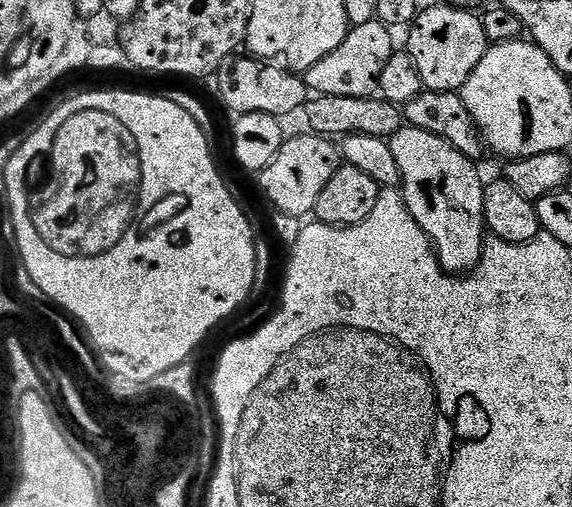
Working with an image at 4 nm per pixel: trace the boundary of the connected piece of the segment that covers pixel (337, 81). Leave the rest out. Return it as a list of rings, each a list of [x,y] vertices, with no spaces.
[[[365,23],[359,27],[351,26],[349,33],[328,53],[328,57],[320,57],[316,65],[312,65],[304,78],[307,88],[315,96],[333,95],[339,97],[368,98],[379,94],[378,86],[380,77],[384,73],[384,65],[394,56],[396,44],[392,36],[391,28],[383,23]]]

